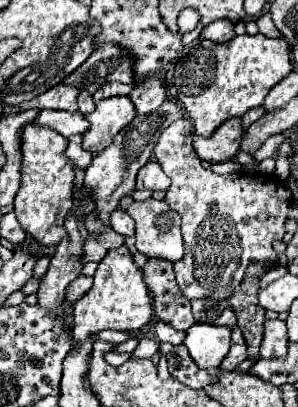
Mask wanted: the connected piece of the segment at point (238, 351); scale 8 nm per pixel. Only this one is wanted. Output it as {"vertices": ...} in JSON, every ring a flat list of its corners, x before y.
{"vertices":[[237,325,233,327,233,335,231,335,231,351,229,355,225,357,225,361,221,363,221,369,225,371,235,371,237,365,241,361,247,359,247,345,245,345,245,339,243,339,243,333,237,329]]}

